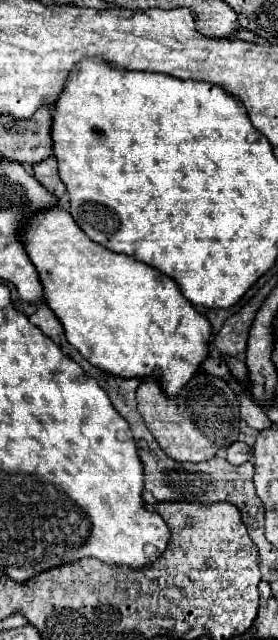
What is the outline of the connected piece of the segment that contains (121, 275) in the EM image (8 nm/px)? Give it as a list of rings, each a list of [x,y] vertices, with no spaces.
[[[62,208],[44,210],[28,222],[22,236],[26,252],[36,266],[46,292],[46,304],[64,324],[66,340],[96,368],[122,378],[152,378],[160,384],[166,396],[178,392],[198,374],[208,358],[208,340],[212,326],[190,300],[182,296],[176,280],[142,264],[130,256],[108,252],[104,246],[92,242],[72,216]]]

